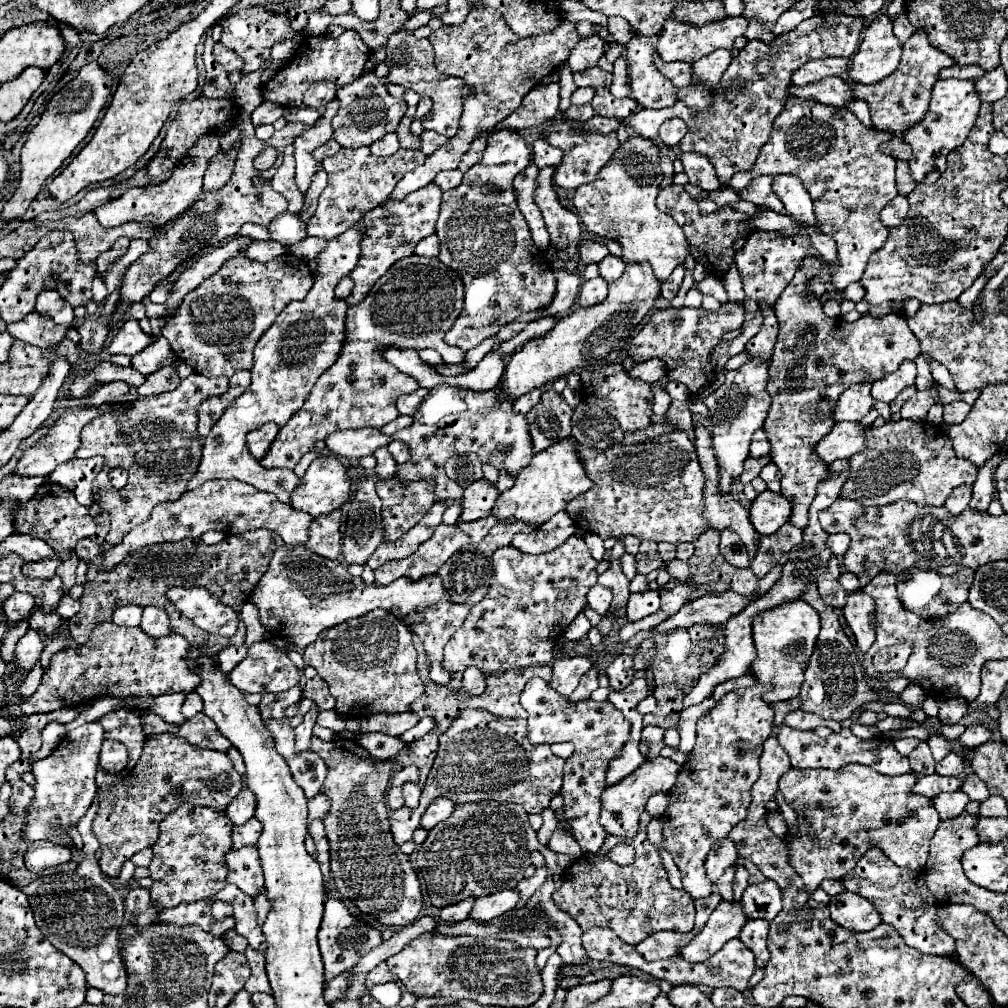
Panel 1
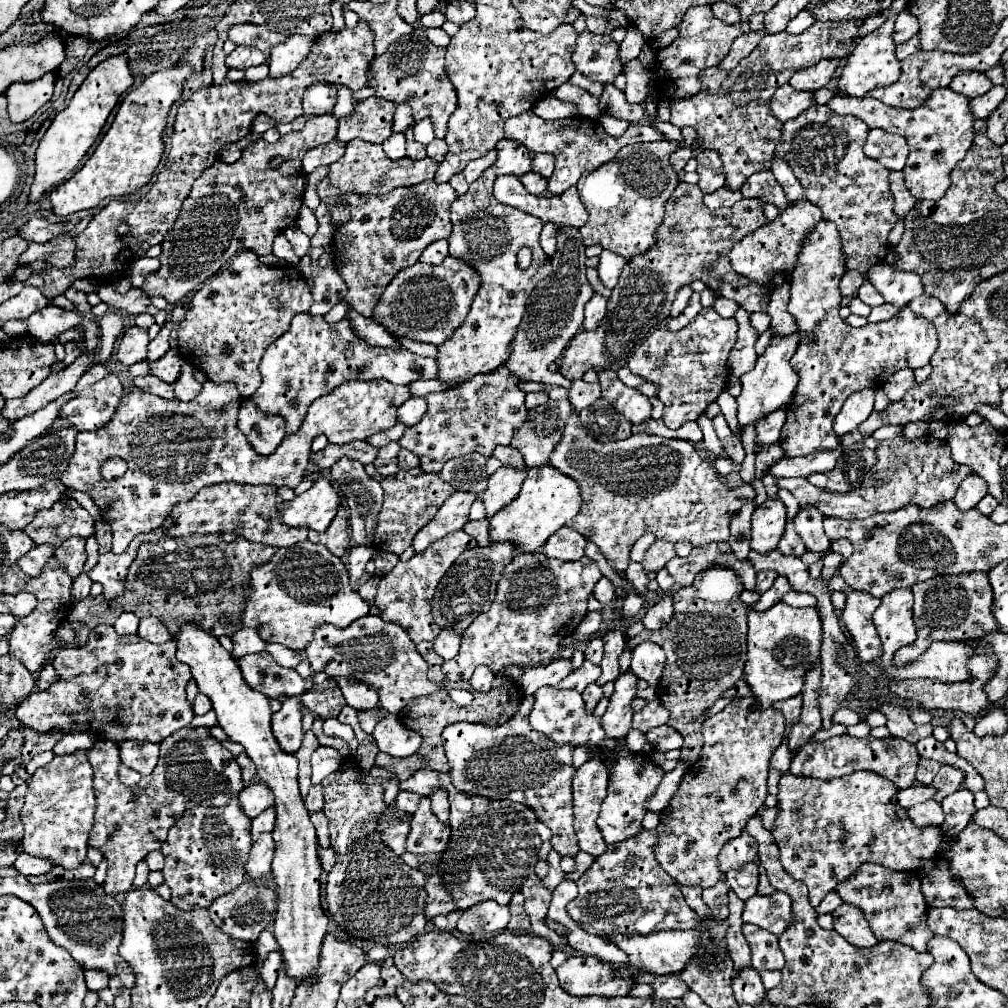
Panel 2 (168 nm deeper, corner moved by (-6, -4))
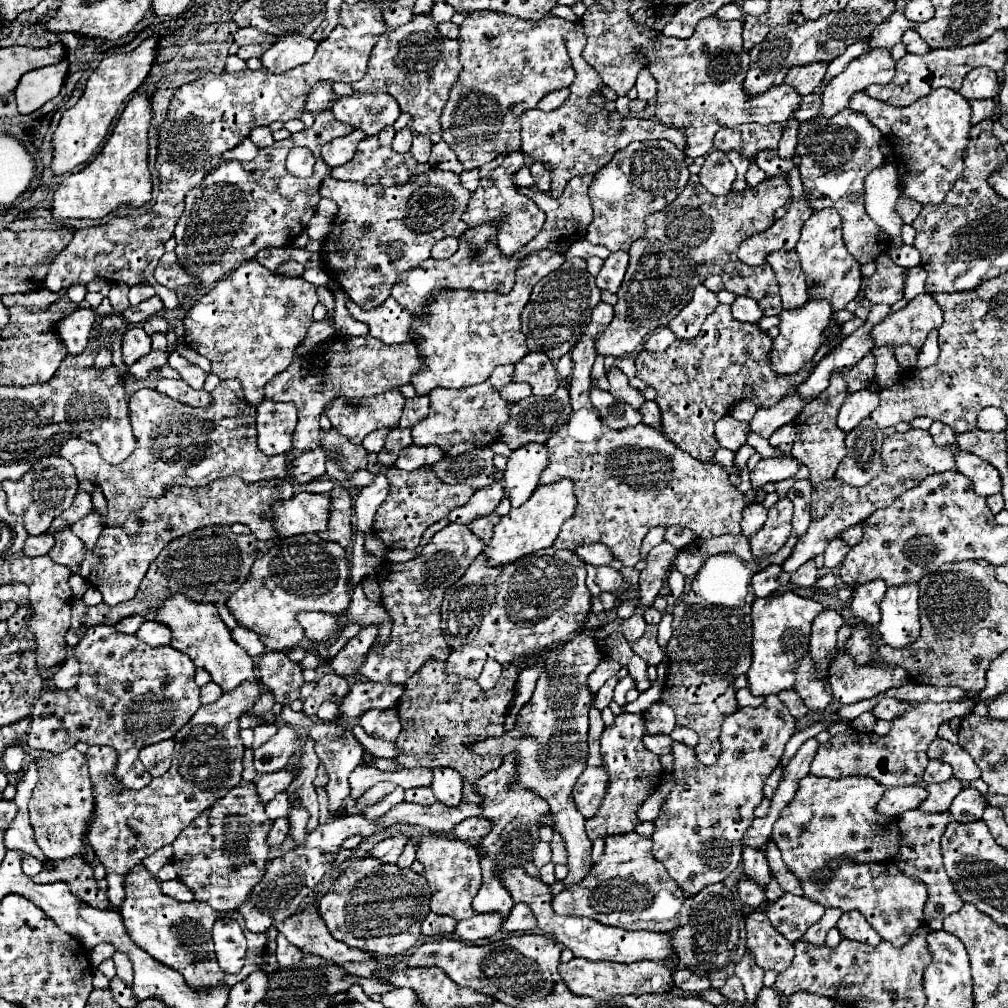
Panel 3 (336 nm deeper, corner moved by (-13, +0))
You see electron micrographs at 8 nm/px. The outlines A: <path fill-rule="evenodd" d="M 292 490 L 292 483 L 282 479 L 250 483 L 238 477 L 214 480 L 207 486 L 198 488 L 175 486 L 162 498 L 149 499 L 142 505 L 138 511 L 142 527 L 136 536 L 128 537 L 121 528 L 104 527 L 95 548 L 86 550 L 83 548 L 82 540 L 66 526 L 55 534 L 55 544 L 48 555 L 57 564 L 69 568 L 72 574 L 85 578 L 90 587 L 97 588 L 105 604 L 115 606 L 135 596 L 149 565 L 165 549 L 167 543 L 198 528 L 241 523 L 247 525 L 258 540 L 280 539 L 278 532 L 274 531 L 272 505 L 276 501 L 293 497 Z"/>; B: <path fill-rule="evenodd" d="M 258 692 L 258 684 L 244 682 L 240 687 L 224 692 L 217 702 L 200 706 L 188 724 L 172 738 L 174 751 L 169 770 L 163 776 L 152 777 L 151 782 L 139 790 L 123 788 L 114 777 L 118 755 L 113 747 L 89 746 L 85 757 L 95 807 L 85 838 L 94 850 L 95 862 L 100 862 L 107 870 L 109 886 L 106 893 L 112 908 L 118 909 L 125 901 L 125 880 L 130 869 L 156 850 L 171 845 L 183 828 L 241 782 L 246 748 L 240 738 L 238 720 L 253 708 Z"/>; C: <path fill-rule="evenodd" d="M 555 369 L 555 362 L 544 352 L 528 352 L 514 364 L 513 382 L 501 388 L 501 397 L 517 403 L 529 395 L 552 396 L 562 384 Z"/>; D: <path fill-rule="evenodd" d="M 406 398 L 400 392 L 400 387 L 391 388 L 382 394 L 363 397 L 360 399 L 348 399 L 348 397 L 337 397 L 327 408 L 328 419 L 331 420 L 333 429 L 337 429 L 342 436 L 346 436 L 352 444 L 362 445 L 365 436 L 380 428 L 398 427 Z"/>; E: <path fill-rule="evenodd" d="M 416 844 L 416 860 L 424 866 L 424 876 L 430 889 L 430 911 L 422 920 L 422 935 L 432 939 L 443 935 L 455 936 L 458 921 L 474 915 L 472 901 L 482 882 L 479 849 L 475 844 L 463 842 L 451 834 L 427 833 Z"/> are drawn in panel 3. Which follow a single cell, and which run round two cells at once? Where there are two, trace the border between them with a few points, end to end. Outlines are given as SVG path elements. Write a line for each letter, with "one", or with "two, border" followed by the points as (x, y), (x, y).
A: one
B: one
C: two, border (513, 381), (525, 382), (532, 394)
D: one
E: two, border (429, 911), (450, 915), (457, 921)

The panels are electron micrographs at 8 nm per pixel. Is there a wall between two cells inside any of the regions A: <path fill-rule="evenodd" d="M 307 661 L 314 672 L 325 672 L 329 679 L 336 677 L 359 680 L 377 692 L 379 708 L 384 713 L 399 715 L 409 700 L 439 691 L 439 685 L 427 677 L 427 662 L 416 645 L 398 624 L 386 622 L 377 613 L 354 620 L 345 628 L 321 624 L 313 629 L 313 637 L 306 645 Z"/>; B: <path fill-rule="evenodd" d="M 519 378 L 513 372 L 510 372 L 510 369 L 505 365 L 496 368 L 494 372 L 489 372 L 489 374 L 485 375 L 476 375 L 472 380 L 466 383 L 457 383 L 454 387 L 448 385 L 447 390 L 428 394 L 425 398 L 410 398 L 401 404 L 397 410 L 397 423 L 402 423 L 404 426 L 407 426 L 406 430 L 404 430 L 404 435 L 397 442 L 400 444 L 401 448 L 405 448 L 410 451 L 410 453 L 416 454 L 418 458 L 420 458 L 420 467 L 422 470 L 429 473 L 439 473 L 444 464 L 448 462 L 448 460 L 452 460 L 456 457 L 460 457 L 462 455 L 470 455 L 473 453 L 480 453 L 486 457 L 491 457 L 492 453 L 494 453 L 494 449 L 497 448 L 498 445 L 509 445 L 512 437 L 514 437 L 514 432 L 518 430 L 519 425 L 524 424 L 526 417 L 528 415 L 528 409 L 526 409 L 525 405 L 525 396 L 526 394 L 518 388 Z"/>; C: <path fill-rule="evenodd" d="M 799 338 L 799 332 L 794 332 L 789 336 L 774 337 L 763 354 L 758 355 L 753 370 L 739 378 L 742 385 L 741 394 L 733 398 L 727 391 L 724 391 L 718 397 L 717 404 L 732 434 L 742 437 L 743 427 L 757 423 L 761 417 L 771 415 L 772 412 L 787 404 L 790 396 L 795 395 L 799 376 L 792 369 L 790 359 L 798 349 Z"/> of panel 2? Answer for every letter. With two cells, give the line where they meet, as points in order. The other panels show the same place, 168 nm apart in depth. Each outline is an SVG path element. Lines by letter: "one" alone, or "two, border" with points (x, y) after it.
A: one
B: two, border (425, 398), (425, 413), (414, 425), (407, 427)
C: two, border (735, 398), (736, 417), (742, 427)

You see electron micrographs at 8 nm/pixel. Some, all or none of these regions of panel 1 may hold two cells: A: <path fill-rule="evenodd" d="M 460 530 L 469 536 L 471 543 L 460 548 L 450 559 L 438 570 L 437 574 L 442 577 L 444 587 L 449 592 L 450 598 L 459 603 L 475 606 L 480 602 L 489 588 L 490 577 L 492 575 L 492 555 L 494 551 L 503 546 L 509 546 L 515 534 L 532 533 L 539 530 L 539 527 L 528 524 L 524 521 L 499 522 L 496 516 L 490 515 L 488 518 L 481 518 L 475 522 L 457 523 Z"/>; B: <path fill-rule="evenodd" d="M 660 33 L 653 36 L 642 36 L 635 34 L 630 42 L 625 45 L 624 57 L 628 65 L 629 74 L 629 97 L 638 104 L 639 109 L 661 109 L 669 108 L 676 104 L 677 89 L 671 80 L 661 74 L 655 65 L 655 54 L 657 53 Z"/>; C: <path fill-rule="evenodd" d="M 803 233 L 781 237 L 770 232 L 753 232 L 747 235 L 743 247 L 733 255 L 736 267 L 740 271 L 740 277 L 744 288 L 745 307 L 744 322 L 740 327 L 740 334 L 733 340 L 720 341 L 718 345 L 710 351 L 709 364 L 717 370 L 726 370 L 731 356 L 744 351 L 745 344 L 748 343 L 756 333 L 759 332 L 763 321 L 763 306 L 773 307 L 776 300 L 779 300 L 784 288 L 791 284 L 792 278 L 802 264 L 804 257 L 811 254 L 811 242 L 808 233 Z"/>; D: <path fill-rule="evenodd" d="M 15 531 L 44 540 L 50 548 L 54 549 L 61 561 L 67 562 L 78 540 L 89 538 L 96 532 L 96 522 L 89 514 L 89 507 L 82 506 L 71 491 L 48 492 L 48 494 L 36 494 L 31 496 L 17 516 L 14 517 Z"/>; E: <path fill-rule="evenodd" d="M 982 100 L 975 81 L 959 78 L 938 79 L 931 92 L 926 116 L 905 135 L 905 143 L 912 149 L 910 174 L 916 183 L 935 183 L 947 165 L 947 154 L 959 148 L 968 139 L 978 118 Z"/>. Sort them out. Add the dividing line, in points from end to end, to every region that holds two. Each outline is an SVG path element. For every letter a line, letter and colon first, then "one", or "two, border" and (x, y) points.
A: two, border (498, 520), (477, 543), (471, 543)
B: one
C: one
D: one
E: one

